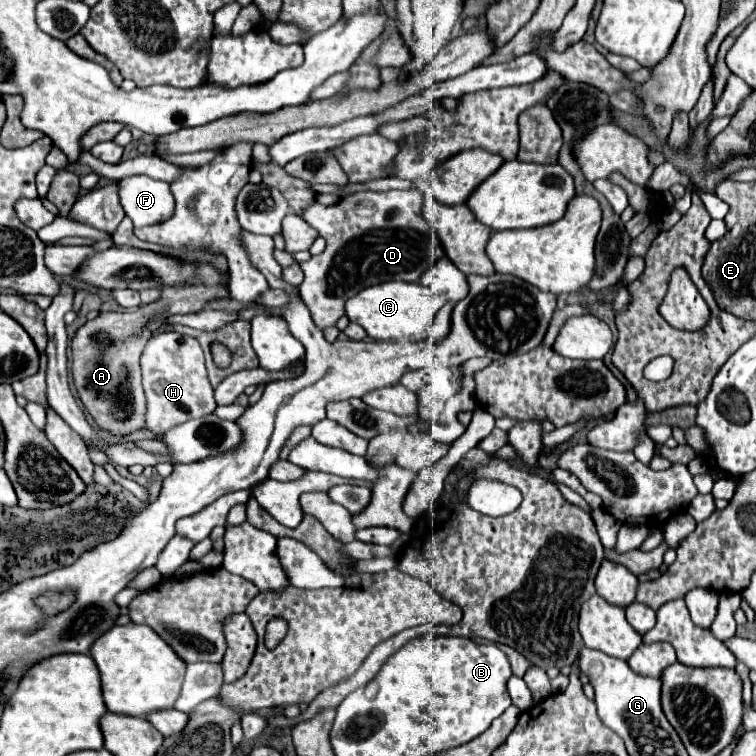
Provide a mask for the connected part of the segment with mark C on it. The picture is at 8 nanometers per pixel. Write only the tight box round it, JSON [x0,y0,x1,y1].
[346,278,446,340]

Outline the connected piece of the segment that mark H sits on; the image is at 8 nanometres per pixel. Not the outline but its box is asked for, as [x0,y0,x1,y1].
[142,332,218,436]

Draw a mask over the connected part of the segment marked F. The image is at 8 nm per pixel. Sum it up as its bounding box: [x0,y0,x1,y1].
[120,176,174,228]

